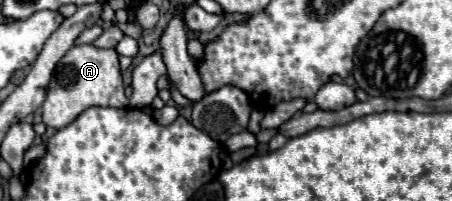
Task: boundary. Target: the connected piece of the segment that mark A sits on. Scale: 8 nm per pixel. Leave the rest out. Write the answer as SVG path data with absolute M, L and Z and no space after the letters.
M92 43L70 47L68 53L58 61L54 77L50 79L42 105L42 119L48 127L62 129L90 107L128 107L122 85L120 61L114 47L100 49Z

